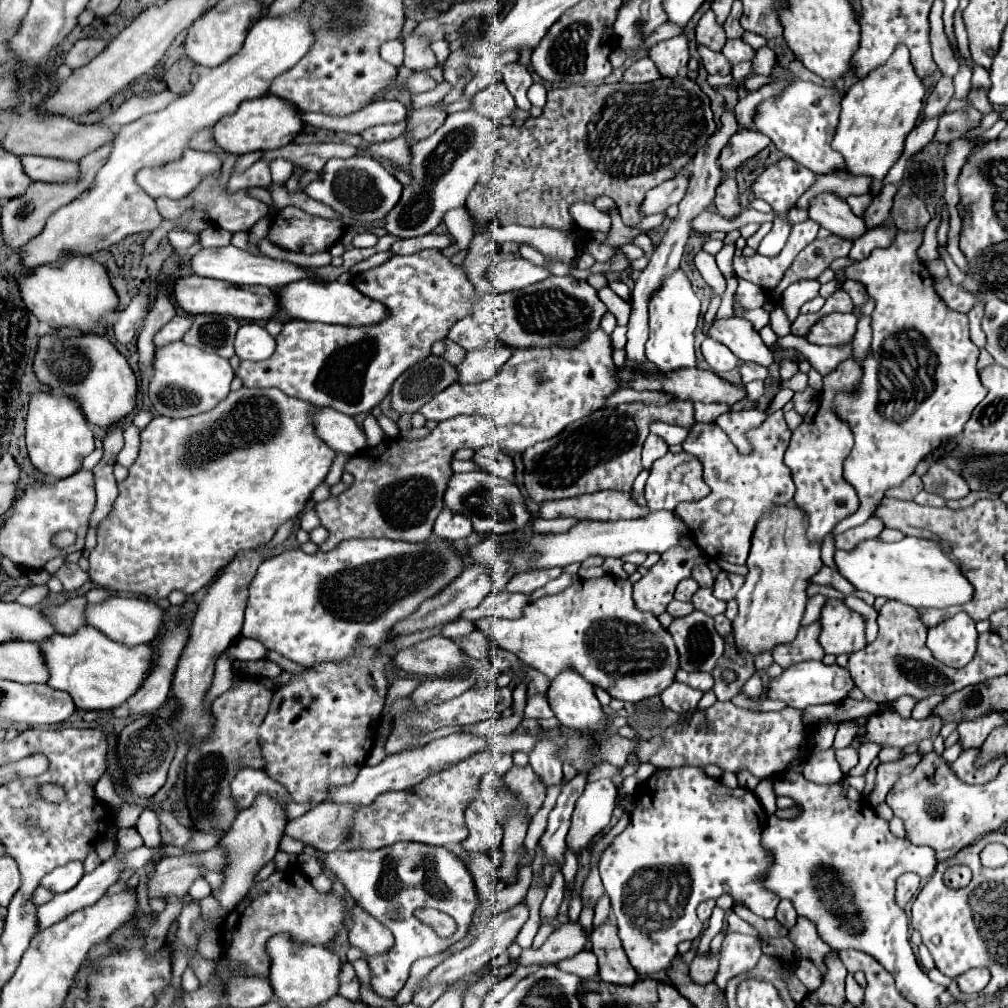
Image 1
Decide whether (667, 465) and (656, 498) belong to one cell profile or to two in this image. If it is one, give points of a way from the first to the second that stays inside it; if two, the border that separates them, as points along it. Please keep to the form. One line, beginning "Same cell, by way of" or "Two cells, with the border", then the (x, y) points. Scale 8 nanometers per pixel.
Same cell, by way of (660, 482)

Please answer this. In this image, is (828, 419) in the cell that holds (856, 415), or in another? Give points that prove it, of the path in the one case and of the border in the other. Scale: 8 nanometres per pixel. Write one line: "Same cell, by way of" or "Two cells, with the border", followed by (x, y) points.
Two cells, with the border (847, 457), (854, 447), (854, 435), (851, 424), (841, 419), (835, 411), (834, 400), (841, 393), (848, 393), (849, 395), (855, 393), (862, 376)

